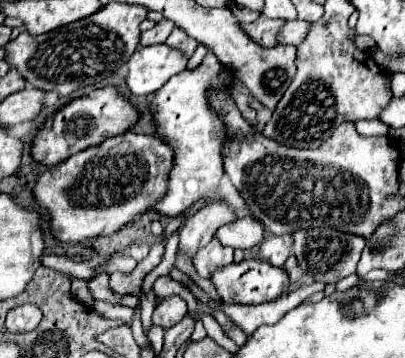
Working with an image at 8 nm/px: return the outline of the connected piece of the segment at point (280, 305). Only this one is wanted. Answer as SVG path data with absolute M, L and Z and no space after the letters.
M314 282L311 285L301 287L301 289L295 289L295 291L287 293L287 295L283 295L283 297L275 299L275 301L259 303L259 305L220 303L220 309L223 309L223 313L227 317L231 317L249 335L261 325L277 323L287 311L291 311L297 305L301 305L303 301L307 301L314 293L323 291L326 285L323 282Z

